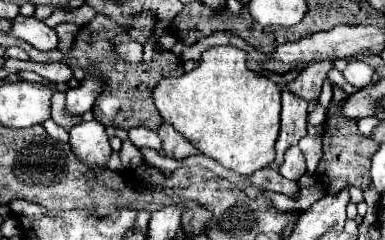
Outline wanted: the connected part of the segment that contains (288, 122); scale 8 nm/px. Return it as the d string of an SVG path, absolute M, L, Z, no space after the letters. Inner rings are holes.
M282 92L282 128L276 142L276 162L268 168L278 168L284 150L292 144L298 144L298 140L306 136L306 118L308 104L302 98L292 96L290 92Z

